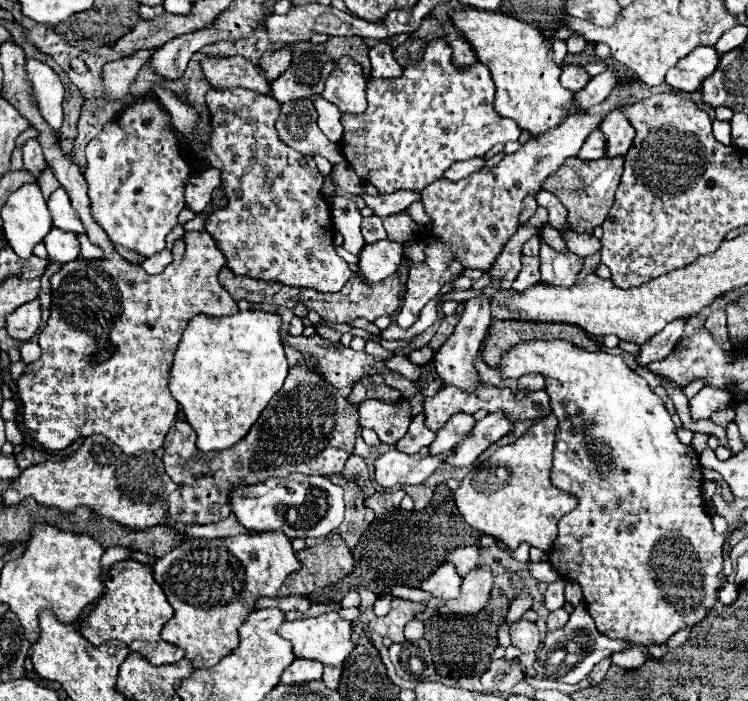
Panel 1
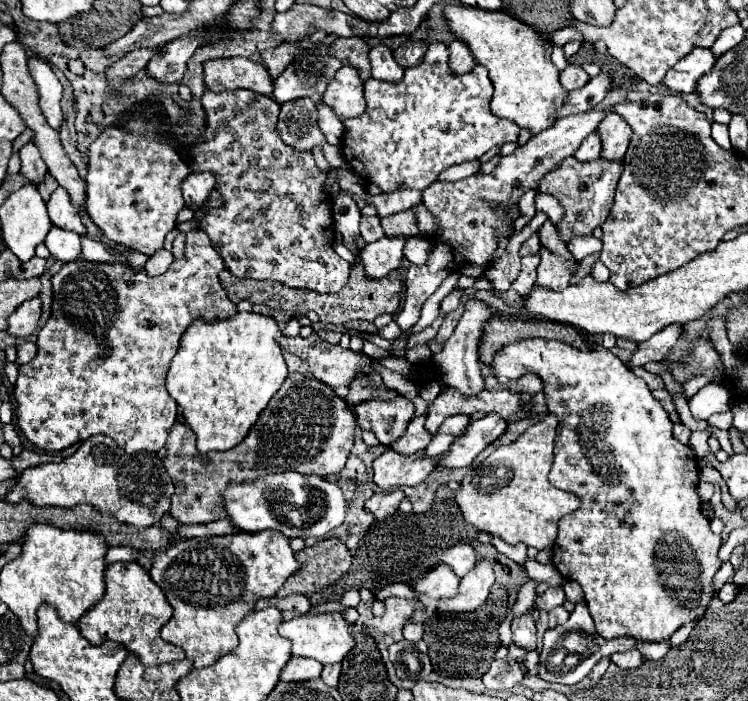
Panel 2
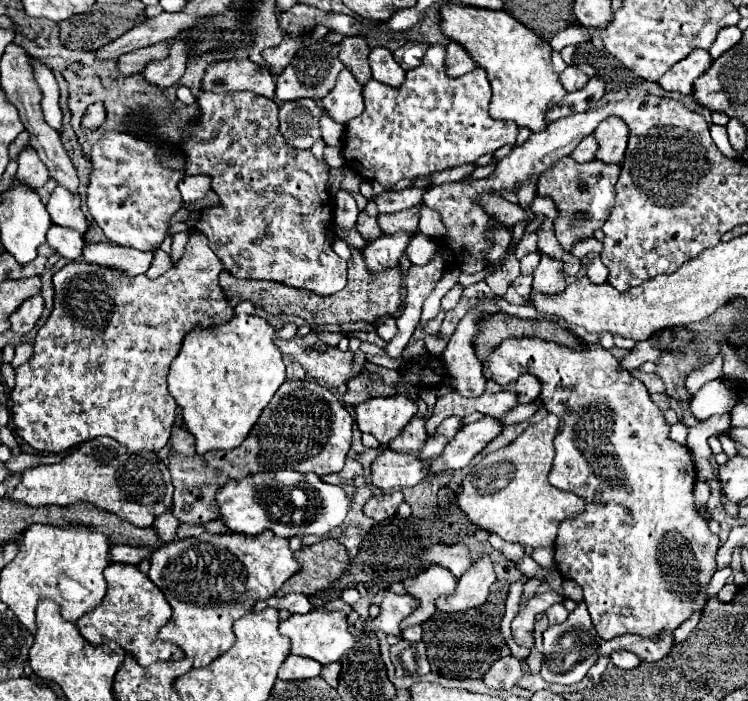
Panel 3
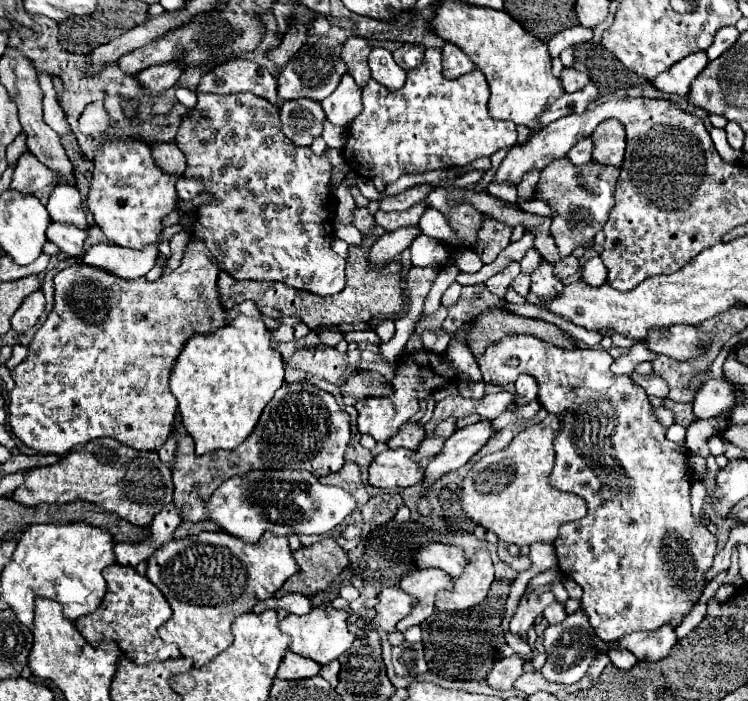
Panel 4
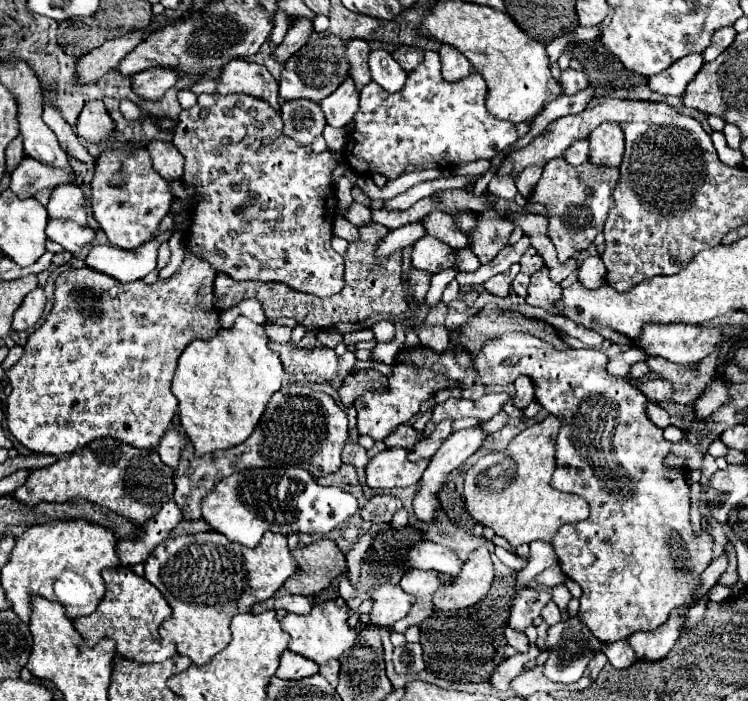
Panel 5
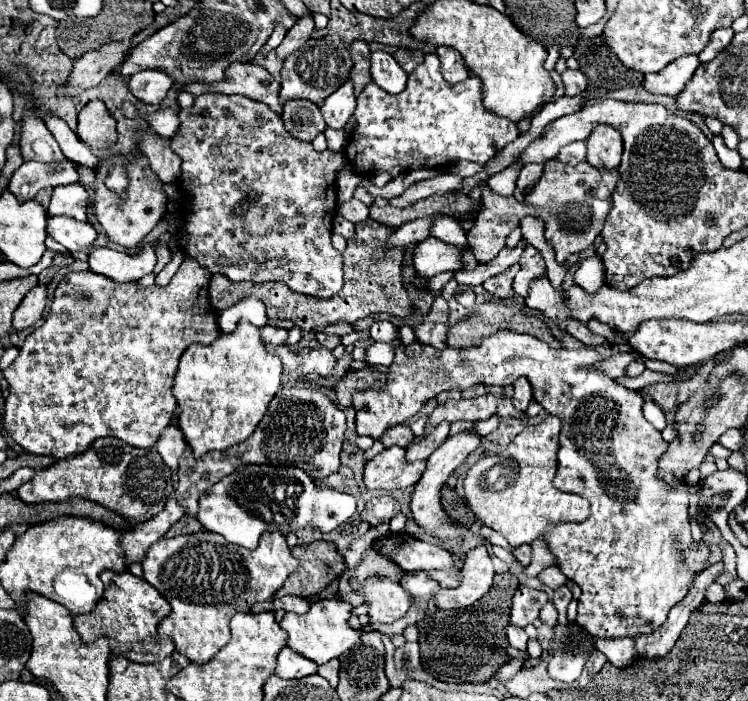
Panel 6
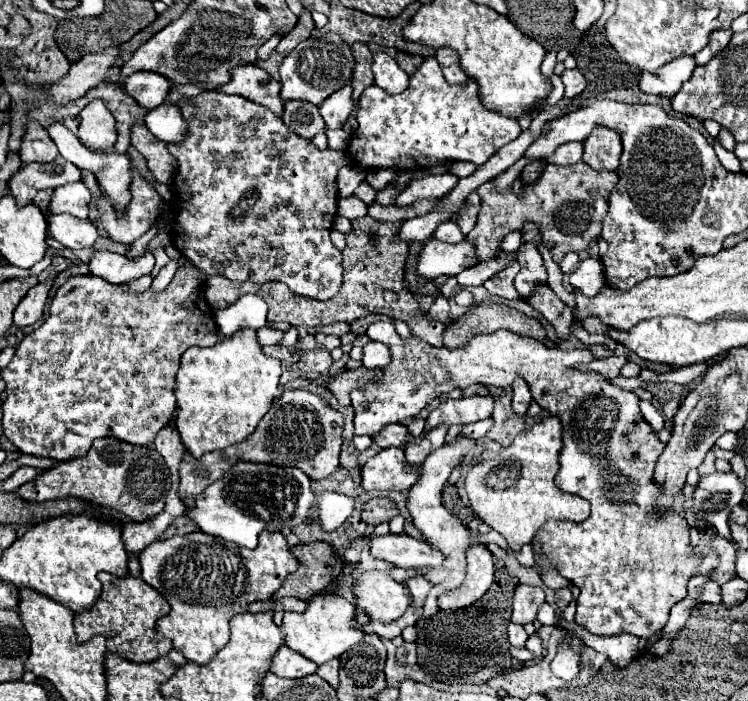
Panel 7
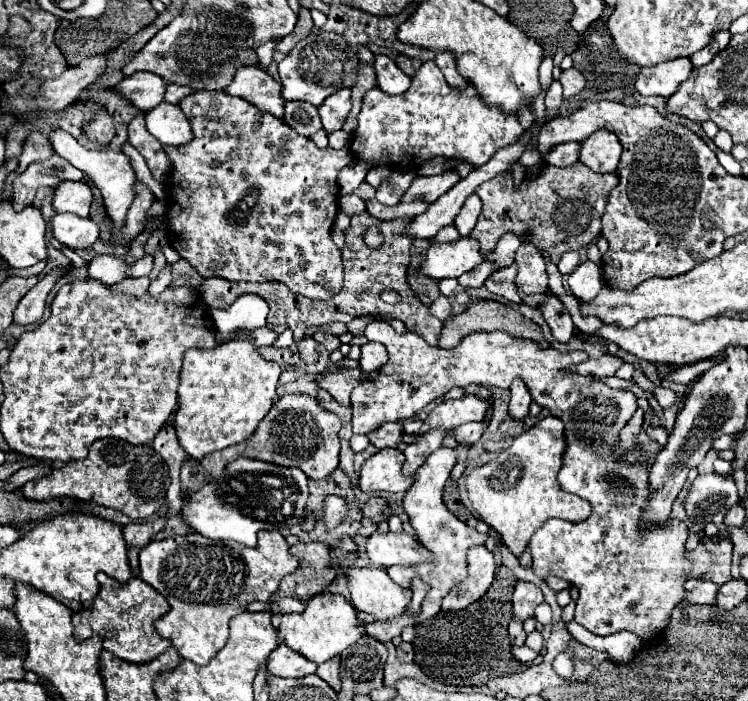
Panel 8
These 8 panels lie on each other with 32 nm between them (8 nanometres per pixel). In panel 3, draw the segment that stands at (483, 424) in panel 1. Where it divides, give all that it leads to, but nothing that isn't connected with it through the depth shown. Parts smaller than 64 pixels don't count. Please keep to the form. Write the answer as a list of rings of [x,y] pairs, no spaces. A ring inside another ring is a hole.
[[[482,418],[474,424],[468,424],[460,428],[460,432],[446,444],[444,452],[430,462],[430,476],[442,474],[446,470],[456,470],[464,468],[470,464],[470,460],[490,442],[500,434],[502,426],[498,424],[496,418]]]

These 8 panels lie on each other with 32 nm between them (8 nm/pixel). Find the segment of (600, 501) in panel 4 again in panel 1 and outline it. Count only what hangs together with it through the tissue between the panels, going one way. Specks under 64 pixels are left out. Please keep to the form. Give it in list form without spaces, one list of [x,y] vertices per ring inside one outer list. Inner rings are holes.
[[[528,340],[524,344],[518,344],[514,348],[510,348],[500,364],[498,364],[498,372],[502,378],[520,378],[524,374],[536,372],[542,374],[546,380],[546,392],[550,396],[550,404],[552,404],[552,412],[558,418],[558,434],[556,434],[556,446],[554,446],[554,466],[550,472],[550,480],[556,488],[570,492],[578,498],[578,506],[566,514],[560,522],[558,522],[558,538],[554,540],[552,552],[550,552],[550,564],[554,566],[554,570],[564,578],[564,580],[574,580],[582,586],[584,592],[584,602],[586,608],[590,612],[590,616],[596,622],[596,630],[608,638],[622,638],[622,640],[630,640],[634,646],[642,644],[642,646],[650,646],[650,644],[664,644],[674,632],[686,628],[686,626],[694,626],[700,620],[704,620],[708,616],[708,610],[712,610],[716,598],[718,598],[718,590],[722,588],[722,580],[720,580],[720,570],[722,570],[722,546],[724,546],[724,536],[716,534],[712,530],[712,522],[710,516],[704,510],[704,498],[700,494],[700,484],[702,484],[702,466],[698,462],[698,454],[692,450],[692,446],[684,446],[676,432],[674,432],[674,422],[670,418],[670,414],[666,412],[662,400],[650,390],[650,386],[646,384],[644,378],[640,378],[638,374],[634,374],[634,370],[630,370],[624,360],[620,356],[608,354],[604,350],[598,352],[588,352],[582,348],[576,348],[574,344],[568,344],[564,340]]]

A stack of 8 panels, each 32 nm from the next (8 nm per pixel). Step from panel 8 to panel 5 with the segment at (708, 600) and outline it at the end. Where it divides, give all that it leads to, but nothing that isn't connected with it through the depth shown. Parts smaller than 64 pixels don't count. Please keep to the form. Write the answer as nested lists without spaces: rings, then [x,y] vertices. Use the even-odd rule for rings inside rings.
[[[714,584],[708,592],[708,600],[712,600],[712,602],[724,602],[728,598],[730,598],[730,588],[722,586],[722,584]]]

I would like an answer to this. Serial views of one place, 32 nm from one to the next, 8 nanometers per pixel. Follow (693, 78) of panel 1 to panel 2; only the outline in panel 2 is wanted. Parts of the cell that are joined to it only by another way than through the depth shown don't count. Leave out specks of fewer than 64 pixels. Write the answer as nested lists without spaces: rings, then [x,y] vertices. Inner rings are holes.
[[[694,48],[686,58],[682,58],[674,68],[670,68],[662,84],[680,94],[694,92],[700,76],[708,74],[716,62],[716,56],[708,48]]]

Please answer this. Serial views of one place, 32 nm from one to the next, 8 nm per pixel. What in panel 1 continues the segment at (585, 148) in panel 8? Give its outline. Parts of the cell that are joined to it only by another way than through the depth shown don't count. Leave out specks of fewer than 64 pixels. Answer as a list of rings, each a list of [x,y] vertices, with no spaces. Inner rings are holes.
[[[612,110],[598,128],[604,132],[604,140],[608,140],[608,158],[624,156],[628,152],[634,140],[634,128],[628,124],[626,116],[620,110]]]

